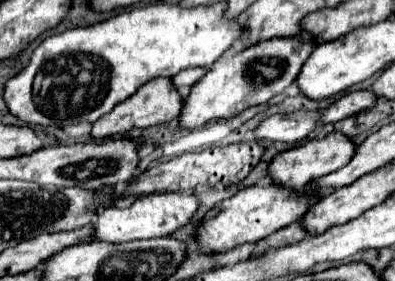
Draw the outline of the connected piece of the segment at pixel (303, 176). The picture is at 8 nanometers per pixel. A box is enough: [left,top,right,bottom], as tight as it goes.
[269,133,355,191]

